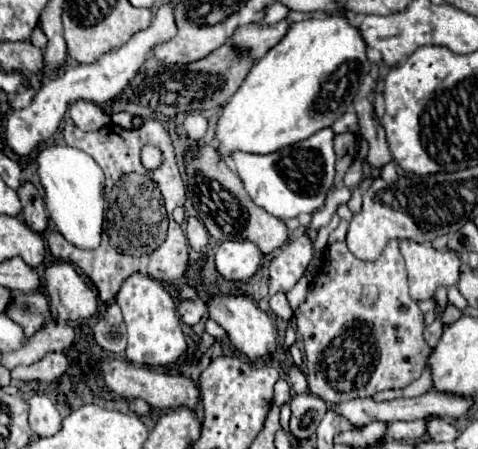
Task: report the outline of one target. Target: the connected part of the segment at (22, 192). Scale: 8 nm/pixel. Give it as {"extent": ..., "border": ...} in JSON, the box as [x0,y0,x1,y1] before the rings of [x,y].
{"extent":[18,184,48,234],"border":[[[22,184],[18,190],[18,196],[22,200],[22,214],[24,214],[24,222],[26,226],[36,232],[42,234],[48,226],[48,216],[46,216],[46,208],[44,208],[44,200],[40,196],[40,192],[36,190],[34,184]]]}

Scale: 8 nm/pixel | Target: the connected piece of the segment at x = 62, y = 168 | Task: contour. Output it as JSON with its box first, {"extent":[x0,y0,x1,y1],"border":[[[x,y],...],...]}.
{"extent":[38,144,104,250],"border":[[[52,144],[38,152],[38,176],[46,192],[46,208],[60,234],[84,250],[100,246],[104,224],[104,172],[92,156],[68,144]]]}

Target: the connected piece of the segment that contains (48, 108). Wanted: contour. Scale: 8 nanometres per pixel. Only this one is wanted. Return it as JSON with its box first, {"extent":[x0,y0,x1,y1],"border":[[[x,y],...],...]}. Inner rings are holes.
{"extent":[6,4,176,156],"border":[[[174,4],[160,6],[160,10],[154,16],[152,26],[148,30],[142,30],[140,34],[134,34],[128,44],[124,44],[118,50],[112,50],[112,52],[104,54],[98,62],[74,66],[66,63],[62,70],[58,72],[62,74],[54,74],[54,78],[45,79],[42,90],[38,90],[34,102],[24,110],[14,110],[10,114],[10,118],[6,120],[6,130],[8,130],[6,142],[8,142],[8,146],[16,154],[28,156],[40,142],[48,140],[58,130],[58,124],[66,114],[66,104],[76,102],[80,98],[82,100],[92,100],[96,104],[104,104],[110,98],[114,98],[116,94],[120,94],[126,88],[126,84],[134,78],[134,74],[138,72],[142,62],[146,60],[146,54],[152,52],[154,46],[166,42],[168,38],[172,38],[176,34],[176,24],[174,24],[174,18],[172,18],[172,6]]]}

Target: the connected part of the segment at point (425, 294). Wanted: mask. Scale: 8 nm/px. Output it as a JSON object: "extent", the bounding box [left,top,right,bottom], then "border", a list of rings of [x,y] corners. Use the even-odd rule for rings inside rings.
{"extent":[400,242,460,302],"border":[[[400,242],[408,268],[410,296],[416,302],[428,300],[440,286],[454,286],[460,278],[460,260],[450,250],[434,250],[430,244]]]}

